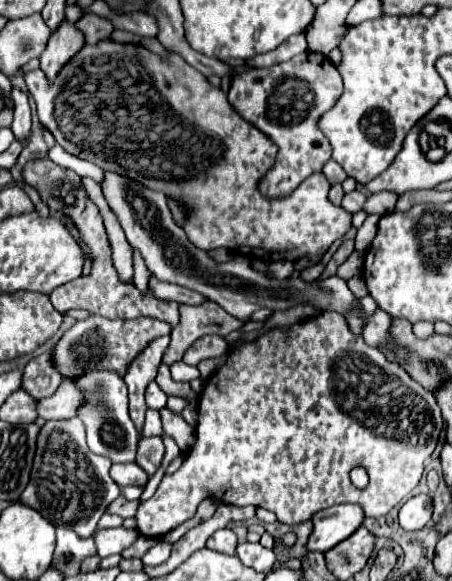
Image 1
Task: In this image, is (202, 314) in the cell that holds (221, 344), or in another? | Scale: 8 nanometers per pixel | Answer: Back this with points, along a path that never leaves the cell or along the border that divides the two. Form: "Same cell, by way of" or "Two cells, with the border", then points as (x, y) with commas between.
Two cells, with the border (182, 360), (185, 351), (193, 343), (195, 343), (195, 341), (198, 341), (201, 337), (210, 334), (225, 337)

